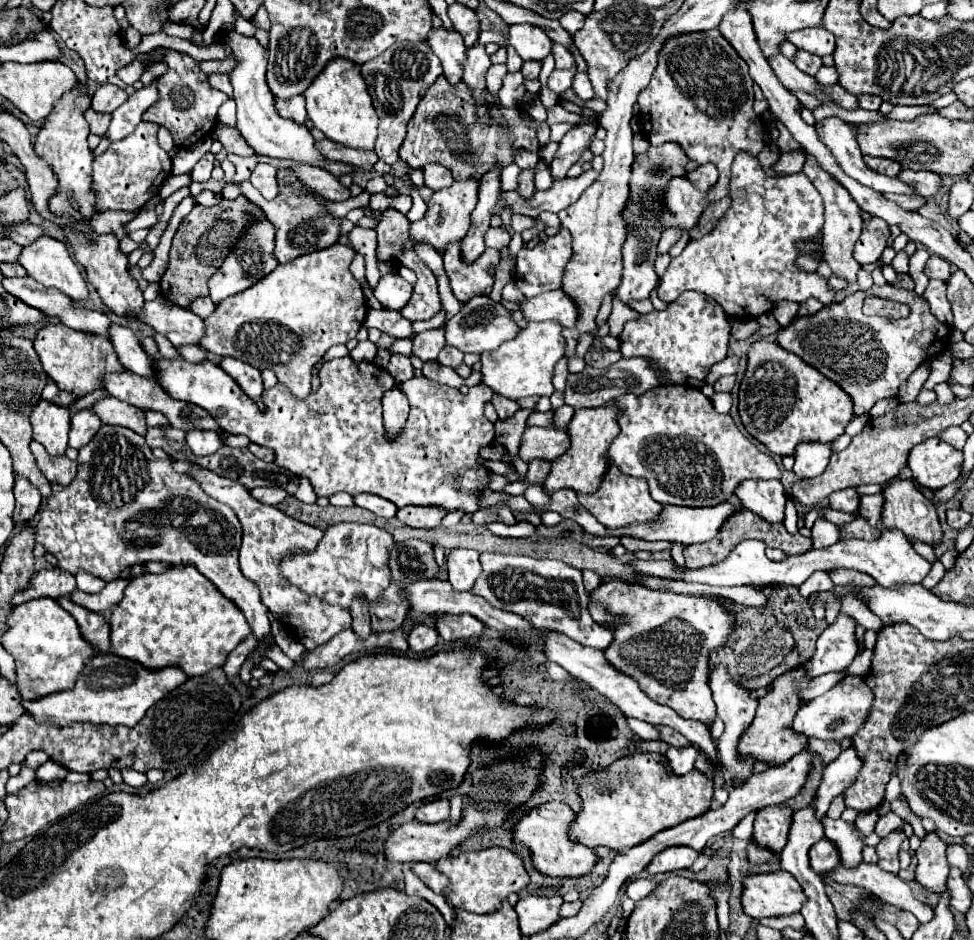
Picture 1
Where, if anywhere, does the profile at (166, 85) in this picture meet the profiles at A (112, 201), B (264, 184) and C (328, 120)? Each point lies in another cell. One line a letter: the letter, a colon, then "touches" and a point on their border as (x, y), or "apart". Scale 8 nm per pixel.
A: touches (151, 122)
B: apart
C: apart

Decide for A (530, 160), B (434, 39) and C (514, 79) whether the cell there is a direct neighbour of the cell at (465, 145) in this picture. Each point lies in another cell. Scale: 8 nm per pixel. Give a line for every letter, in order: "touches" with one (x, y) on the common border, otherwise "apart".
A: touches (525, 150)
B: touches (449, 81)
C: touches (505, 106)

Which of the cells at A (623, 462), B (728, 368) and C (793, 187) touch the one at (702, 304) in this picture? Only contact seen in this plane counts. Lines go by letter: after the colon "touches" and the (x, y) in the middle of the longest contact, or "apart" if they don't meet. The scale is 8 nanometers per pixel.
A: touches (675, 384)
B: touches (714, 364)
C: touches (703, 294)

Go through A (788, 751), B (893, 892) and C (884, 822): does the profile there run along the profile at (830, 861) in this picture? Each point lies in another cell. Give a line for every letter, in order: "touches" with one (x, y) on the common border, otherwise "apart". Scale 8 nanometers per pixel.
A: apart
B: touches (832, 870)
C: apart

